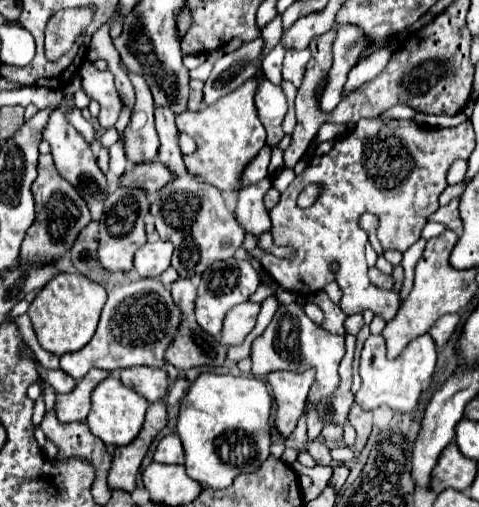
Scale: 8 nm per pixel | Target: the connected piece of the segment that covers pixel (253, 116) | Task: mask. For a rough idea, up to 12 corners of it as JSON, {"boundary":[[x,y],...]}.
{"boundary":[[257,80],[175,118],[191,176],[235,213],[241,168],[266,144]]}

